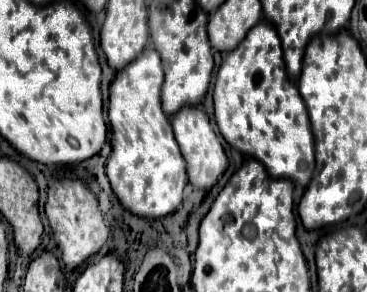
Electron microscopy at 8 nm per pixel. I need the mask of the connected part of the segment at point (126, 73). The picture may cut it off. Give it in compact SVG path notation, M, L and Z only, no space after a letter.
M149 45L131 65L117 71L117 77L111 83L109 95L109 125L111 125L111 157L107 161L107 177L113 193L119 197L125 209L145 219L159 219L175 213L183 201L183 187L187 185L185 159L181 157L179 145L173 137L169 115L161 107L161 85L163 85L163 67L161 57L153 45Z

